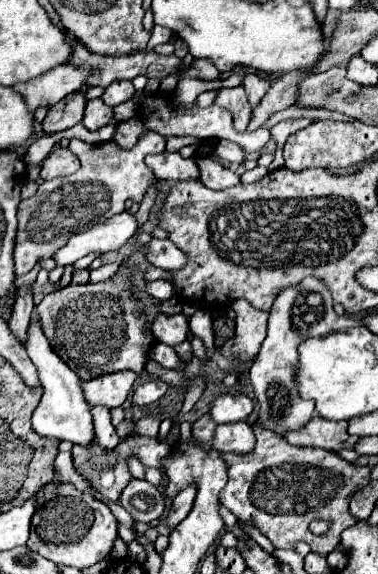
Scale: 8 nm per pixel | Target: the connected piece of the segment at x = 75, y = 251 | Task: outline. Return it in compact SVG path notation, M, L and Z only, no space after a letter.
M129 212L117 214L87 232L71 236L71 240L59 248L51 258L59 266L69 266L89 252L109 252L121 248L137 232L137 220Z

